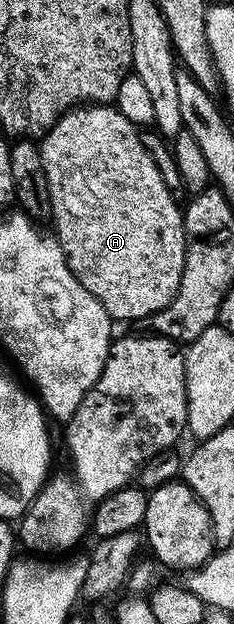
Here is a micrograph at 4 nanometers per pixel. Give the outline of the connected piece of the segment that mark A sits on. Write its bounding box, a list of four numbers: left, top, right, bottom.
[40,104,186,322]

